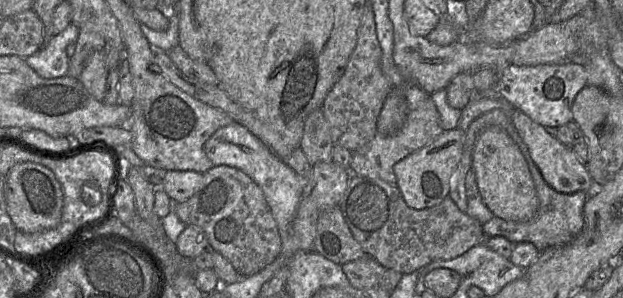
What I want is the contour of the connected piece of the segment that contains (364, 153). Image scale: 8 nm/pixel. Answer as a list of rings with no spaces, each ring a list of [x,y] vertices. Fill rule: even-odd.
[[[406,85],[404,94],[407,101],[407,114],[403,126],[393,135],[382,135],[377,132],[371,141],[352,152],[349,168],[352,175],[379,179],[390,185],[396,185],[394,165],[429,144],[444,131],[440,126],[440,116],[430,94],[417,85]]]

